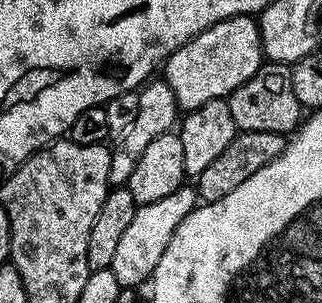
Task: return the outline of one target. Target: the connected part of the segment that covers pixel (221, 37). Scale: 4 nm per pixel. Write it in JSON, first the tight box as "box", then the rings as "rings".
{"box":[164,16,264,111],"rings":[[[253,16],[229,17],[196,35],[181,45],[164,62],[164,80],[176,95],[179,110],[189,111],[229,98],[240,83],[252,79],[263,68],[264,54],[258,22]]]}

